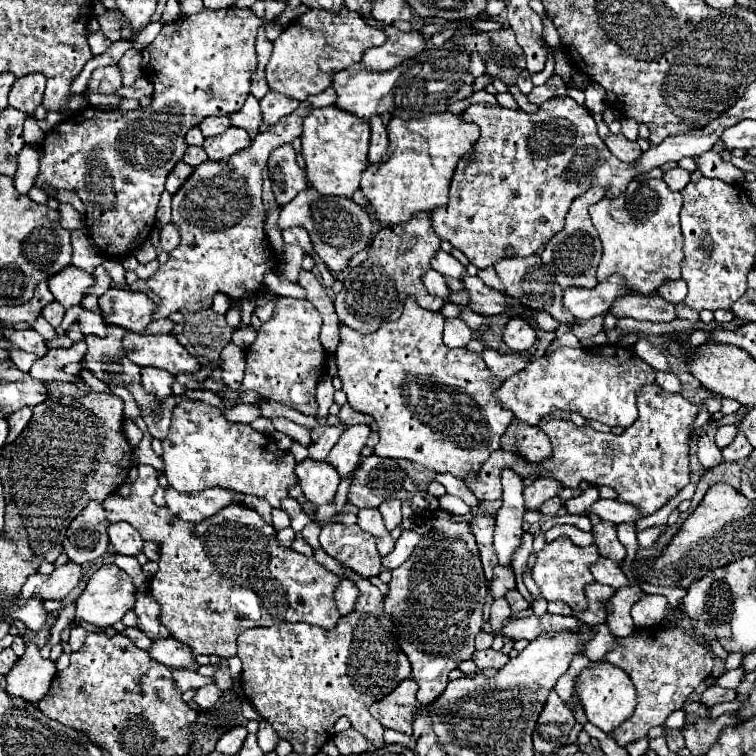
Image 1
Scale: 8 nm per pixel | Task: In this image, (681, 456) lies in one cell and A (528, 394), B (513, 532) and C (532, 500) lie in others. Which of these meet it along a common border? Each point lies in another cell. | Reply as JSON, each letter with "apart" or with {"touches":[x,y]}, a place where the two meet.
{"A":{"touches":[636,403]},"B":{"touches":[500,478]},"C":{"touches":[553,478]}}

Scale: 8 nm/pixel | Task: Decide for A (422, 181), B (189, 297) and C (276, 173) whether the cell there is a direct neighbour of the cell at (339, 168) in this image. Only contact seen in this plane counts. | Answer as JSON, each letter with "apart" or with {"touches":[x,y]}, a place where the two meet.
{"A":{"touches":[360,176]},"B":{"touches":[309,112]},"C":{"touches":[306,177]}}

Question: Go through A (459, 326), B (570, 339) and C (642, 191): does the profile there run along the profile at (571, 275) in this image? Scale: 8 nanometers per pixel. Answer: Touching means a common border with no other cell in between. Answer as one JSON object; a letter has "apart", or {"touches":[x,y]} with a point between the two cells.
{"A":"apart","B":"apart","C":{"touches":[597,236]}}

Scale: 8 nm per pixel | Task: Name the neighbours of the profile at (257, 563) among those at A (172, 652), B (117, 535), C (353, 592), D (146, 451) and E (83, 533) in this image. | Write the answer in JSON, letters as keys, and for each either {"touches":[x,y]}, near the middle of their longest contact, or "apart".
{"A":{"touches":[185,644]},"B":{"touches":[131,526]},"C":{"touches":[335,598]},"D":{"touches":[150,466]},"E":{"touches":[105,514]}}

